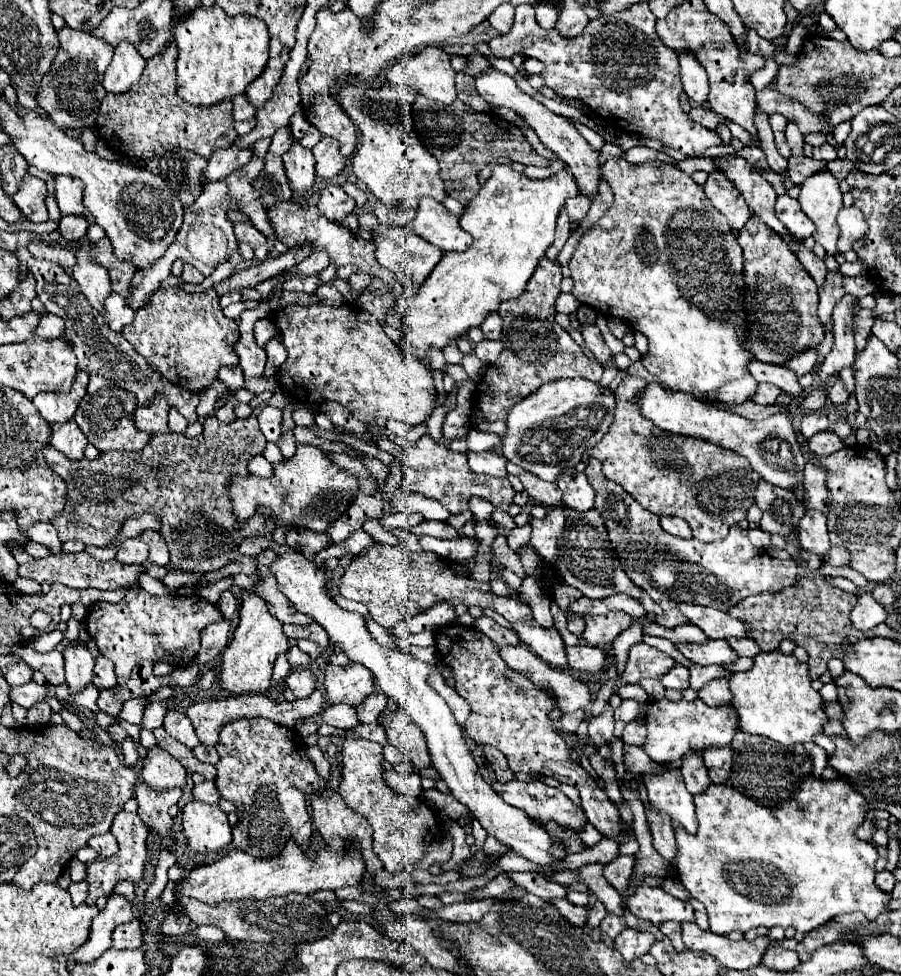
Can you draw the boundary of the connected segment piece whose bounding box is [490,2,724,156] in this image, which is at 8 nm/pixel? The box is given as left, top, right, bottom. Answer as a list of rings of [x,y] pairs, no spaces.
[[[638,2],[622,12],[614,12],[600,20],[594,20],[590,22],[590,28],[600,28],[600,30],[596,34],[580,34],[576,38],[566,38],[556,28],[544,30],[536,20],[536,10],[532,4],[520,4],[516,6],[516,20],[510,34],[494,36],[490,40],[490,50],[496,58],[510,58],[516,52],[524,52],[528,58],[540,60],[544,64],[544,70],[540,72],[540,76],[556,94],[564,98],[582,100],[608,126],[616,126],[614,132],[640,134],[642,138],[656,138],[656,140],[662,140],[666,148],[680,150],[682,154],[688,154],[688,156],[700,156],[708,148],[724,144],[716,130],[710,130],[710,128],[704,128],[702,124],[692,122],[688,114],[682,112],[680,108],[682,82],[678,74],[678,56],[674,50],[664,46],[662,40],[658,38],[656,16],[648,8],[648,2]]]

